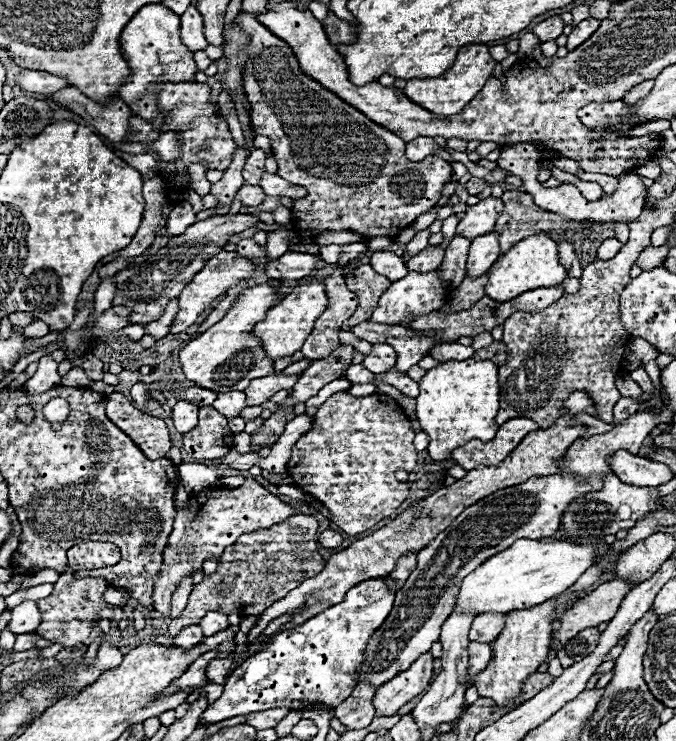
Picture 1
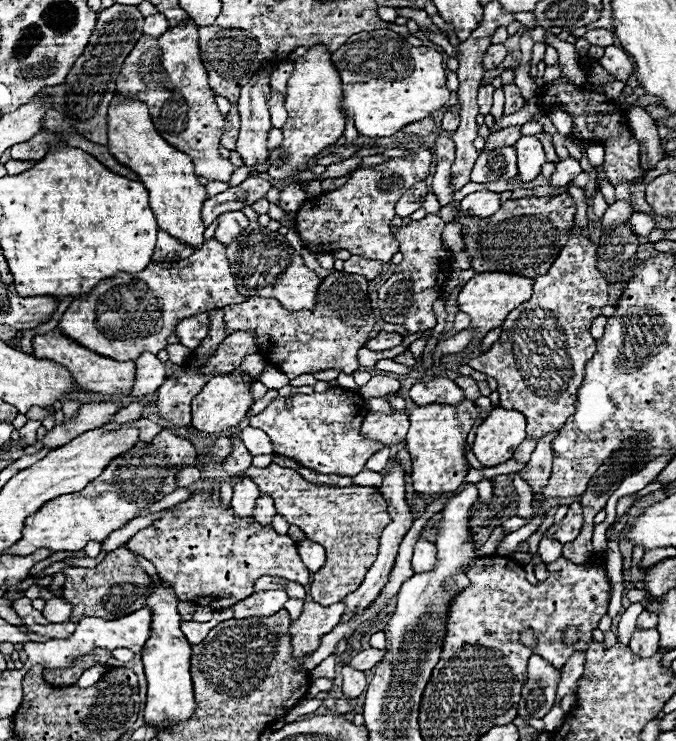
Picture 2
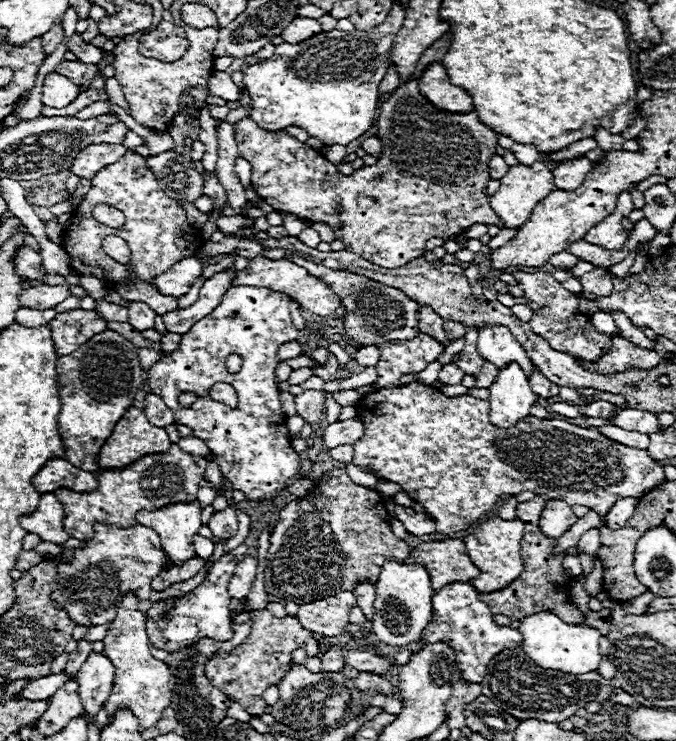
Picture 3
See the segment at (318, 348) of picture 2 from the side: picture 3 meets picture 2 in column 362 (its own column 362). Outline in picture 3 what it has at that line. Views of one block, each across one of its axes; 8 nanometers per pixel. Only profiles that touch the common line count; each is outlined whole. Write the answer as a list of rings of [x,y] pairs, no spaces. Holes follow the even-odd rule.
[[[288,252],[284,258],[294,260],[296,264],[302,264],[310,276],[318,276],[326,286],[330,286],[344,304],[344,342],[352,346],[370,346],[380,344],[386,340],[412,340],[418,334],[418,302],[410,300],[402,290],[390,288],[384,284],[378,284],[374,280],[368,280],[364,276],[356,276],[346,270],[332,270],[322,264],[304,260],[302,256],[296,256]]]

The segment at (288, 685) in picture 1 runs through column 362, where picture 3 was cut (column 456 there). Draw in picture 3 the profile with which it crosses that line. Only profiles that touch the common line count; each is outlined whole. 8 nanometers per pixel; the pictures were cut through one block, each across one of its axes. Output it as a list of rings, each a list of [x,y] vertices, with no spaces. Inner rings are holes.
[[[454,582],[446,584],[446,588],[440,588],[434,592],[432,600],[434,616],[430,624],[426,626],[426,632],[422,632],[422,644],[430,644],[436,640],[446,640],[456,650],[456,662],[460,664],[462,678],[468,682],[482,682],[486,676],[486,668],[492,656],[506,648],[518,648],[522,644],[522,634],[508,626],[494,624],[490,608],[478,600],[478,592],[470,582]]]

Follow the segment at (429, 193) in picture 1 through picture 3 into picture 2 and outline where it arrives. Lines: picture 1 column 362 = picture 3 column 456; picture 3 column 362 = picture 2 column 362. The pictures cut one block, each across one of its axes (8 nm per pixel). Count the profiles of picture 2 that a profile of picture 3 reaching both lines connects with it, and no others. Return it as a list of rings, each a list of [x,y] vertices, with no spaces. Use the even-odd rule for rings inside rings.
[[[404,144],[402,148],[410,148],[416,154],[412,158],[392,158],[372,168],[358,168],[342,188],[308,198],[300,206],[296,212],[296,232],[310,252],[330,254],[348,250],[354,256],[380,260],[382,264],[390,262],[392,254],[398,252],[398,242],[390,232],[390,220],[396,216],[394,204],[414,182],[428,176],[432,162],[432,152],[418,144]]]

